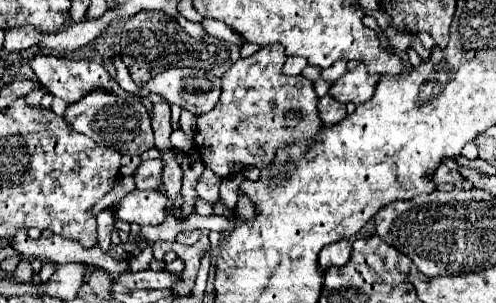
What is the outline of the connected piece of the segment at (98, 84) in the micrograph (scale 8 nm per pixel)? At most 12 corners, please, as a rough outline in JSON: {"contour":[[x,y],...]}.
{"contour":[[36,54],[30,68],[50,94],[78,102],[94,88],[124,94],[92,60]]}

